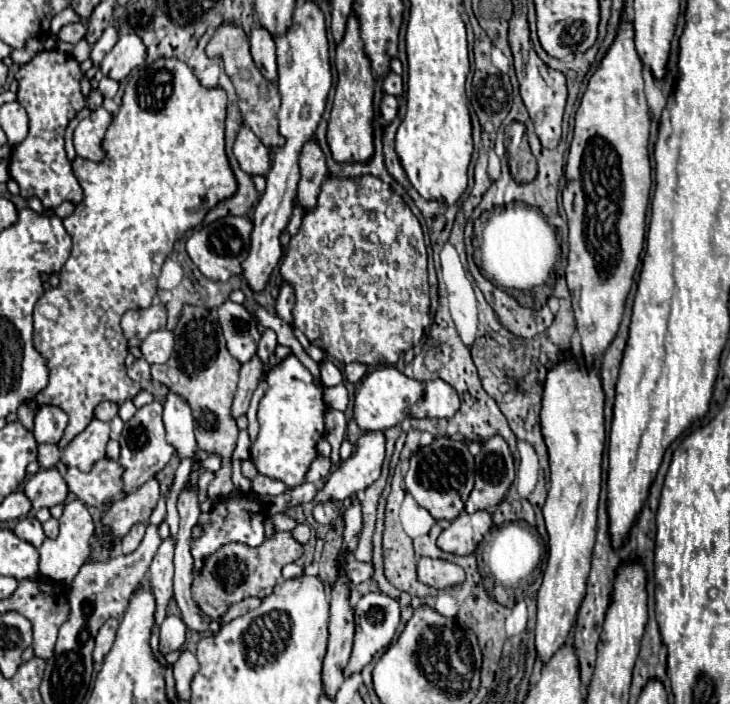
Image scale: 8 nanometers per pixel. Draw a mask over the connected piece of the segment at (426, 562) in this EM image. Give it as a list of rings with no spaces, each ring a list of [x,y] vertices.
[[[422,557],[418,561],[418,579],[434,589],[444,589],[464,581],[464,569],[444,559],[430,559]]]

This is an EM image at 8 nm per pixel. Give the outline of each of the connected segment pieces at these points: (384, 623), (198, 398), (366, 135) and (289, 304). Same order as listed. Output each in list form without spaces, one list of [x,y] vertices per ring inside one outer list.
[[[368,593],[354,607],[354,623],[356,623],[354,649],[352,649],[350,661],[348,661],[346,669],[344,669],[346,677],[352,675],[352,673],[362,671],[362,667],[368,665],[370,659],[378,651],[384,651],[390,645],[390,641],[392,641],[392,637],[396,633],[396,627],[400,623],[400,607],[398,607],[398,603],[392,597],[388,597],[384,593]]]
[[[184,305],[178,325],[174,329],[174,339],[176,339],[174,353],[166,365],[152,365],[151,376],[152,381],[166,385],[170,391],[182,395],[188,401],[194,413],[194,433],[196,433],[198,447],[222,455],[222,467],[216,479],[208,487],[208,497],[226,497],[234,489],[230,479],[232,473],[230,455],[236,445],[238,427],[236,421],[230,417],[230,405],[238,385],[240,361],[236,361],[228,353],[220,323],[206,319],[206,315],[208,315],[206,307]]]
[[[352,11],[346,33],[336,47],[336,71],[338,71],[338,85],[332,105],[332,115],[328,121],[328,145],[332,155],[338,163],[344,161],[368,161],[374,153],[372,145],[372,95],[374,95],[374,75],[368,55],[364,53],[364,41],[360,37],[360,19]]]
[[[284,281],[282,287],[280,287],[280,293],[276,297],[276,313],[278,313],[280,319],[292,323],[292,307],[294,307],[294,301],[296,301],[294,289],[292,289],[292,285],[288,285],[288,281]]]

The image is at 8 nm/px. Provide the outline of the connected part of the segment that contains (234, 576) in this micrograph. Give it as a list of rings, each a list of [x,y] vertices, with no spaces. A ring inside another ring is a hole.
[[[286,513],[270,515],[270,519],[274,523],[274,533],[260,547],[250,549],[242,543],[230,543],[218,551],[216,567],[204,567],[202,573],[194,577],[192,599],[210,619],[220,621],[220,617],[232,603],[238,603],[246,597],[262,597],[266,591],[270,591],[276,585],[276,581],[280,579],[282,567],[302,557],[304,549],[292,537],[292,529],[298,523]]]

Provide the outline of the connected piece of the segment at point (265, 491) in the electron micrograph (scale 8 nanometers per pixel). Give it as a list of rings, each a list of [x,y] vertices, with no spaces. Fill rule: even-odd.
[[[256,475],[254,481],[252,481],[252,491],[256,495],[280,495],[282,491],[286,491],[288,487],[282,483],[282,481],[276,481],[272,477],[266,477],[266,475]]]

